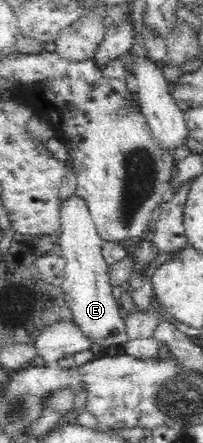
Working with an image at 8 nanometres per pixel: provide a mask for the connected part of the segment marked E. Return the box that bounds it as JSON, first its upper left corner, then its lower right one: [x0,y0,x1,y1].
[55,193,128,349]

